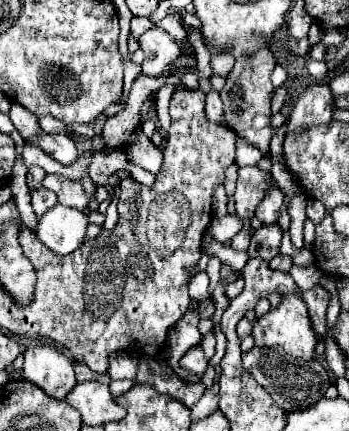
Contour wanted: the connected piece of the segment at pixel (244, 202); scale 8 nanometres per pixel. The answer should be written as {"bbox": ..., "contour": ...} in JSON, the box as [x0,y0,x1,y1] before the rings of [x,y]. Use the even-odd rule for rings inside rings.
{"bbox":[233,166,275,220],"contour":[[[259,166],[239,168],[237,190],[233,194],[237,216],[241,216],[243,220],[249,220],[257,204],[263,200],[265,192],[269,192],[273,186],[275,186],[275,180],[271,178],[271,174],[261,170]]]}

